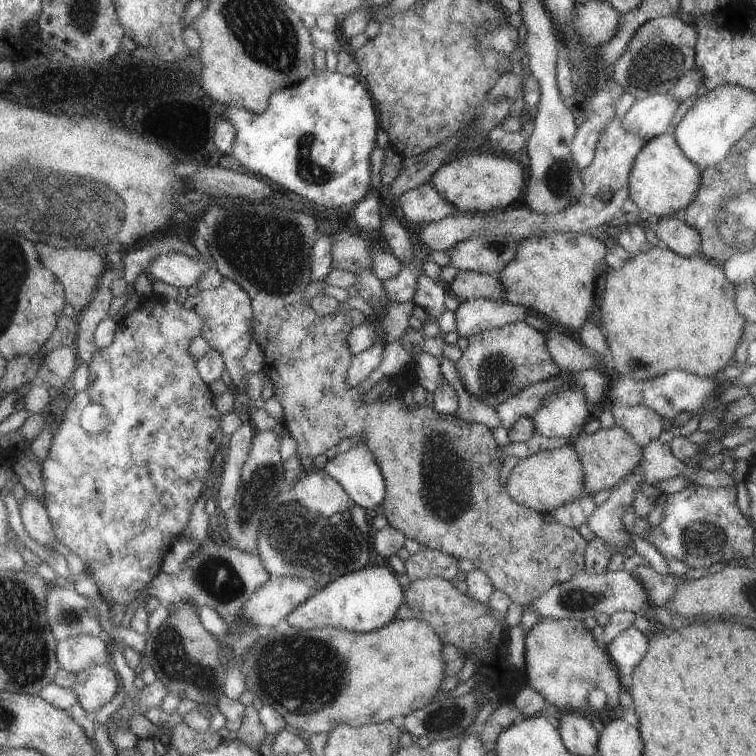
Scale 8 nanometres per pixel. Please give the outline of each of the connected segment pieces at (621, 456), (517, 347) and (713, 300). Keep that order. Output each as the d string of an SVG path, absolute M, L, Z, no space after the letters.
M611 424L609 429L599 429L593 434L580 433L570 445L579 460L583 472L583 492L595 495L601 490L612 488L627 477L639 464L642 450L629 438L629 434Z
M523 321L483 331L468 338L467 348L455 362L455 372L472 398L495 408L521 388L555 377L561 371L545 348L543 334Z
M653 246L627 260L621 268L607 269L603 278L599 312L601 326L607 334L607 348L613 356L612 374L625 374L643 381L679 370L699 378L713 378L728 365L728 360L733 358L736 347L742 342L745 318L735 310L736 285L725 278L719 263L711 262L701 254L685 258Z

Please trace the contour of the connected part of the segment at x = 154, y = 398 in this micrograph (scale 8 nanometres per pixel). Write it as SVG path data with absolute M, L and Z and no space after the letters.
M156 295L142 298L135 310L125 314L117 323L117 330L108 346L97 348L88 363L87 387L75 392L62 414L58 426L53 427L48 453L43 460L40 478L43 484L43 504L55 539L83 562L85 572L91 574L99 595L107 606L119 606L122 611L137 598L149 580L158 574L161 560L172 541L181 534L189 522L190 510L203 490L203 480L207 476L213 456L221 446L224 435L219 428L220 414L215 410L212 393L195 369L195 362L189 357L188 345L201 334L203 324L197 314L185 310L176 300L166 300Z

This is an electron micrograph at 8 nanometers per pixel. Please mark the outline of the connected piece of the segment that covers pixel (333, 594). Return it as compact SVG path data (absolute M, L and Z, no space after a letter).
M365 566L339 576L327 586L318 588L284 620L289 626L302 630L332 627L363 633L379 629L394 619L403 599L401 586L390 571L386 566Z

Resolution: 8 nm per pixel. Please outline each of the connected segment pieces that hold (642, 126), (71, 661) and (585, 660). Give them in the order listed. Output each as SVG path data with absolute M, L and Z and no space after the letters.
M651 94L634 102L621 116L621 128L641 138L663 134L679 104L665 94Z
M71 636L56 642L54 658L59 669L75 674L93 664L106 664L110 647L98 636Z
M545 618L538 622L525 634L525 651L523 654L523 670L525 669L526 686L535 690L545 702L555 708L559 714L584 712L586 699L592 690L603 691L607 697L604 709L607 711L617 708L618 696L622 686L616 671L611 664L605 649L597 646L591 632L583 626L584 622L573 619Z

